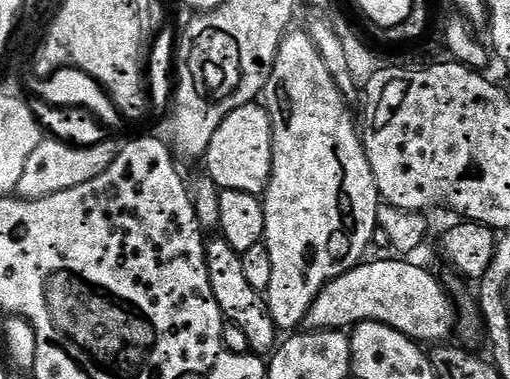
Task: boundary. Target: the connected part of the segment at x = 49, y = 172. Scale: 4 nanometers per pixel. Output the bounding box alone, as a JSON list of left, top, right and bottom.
[17,138,120,200]

